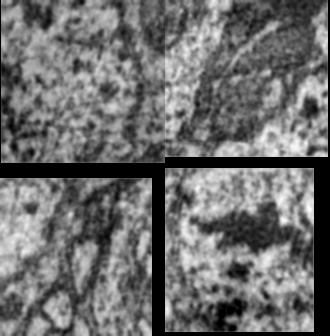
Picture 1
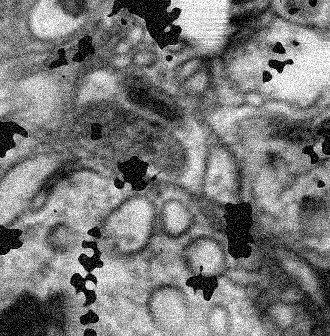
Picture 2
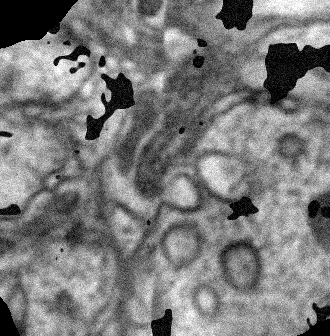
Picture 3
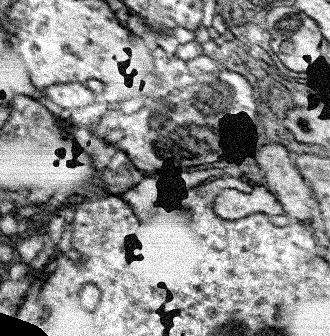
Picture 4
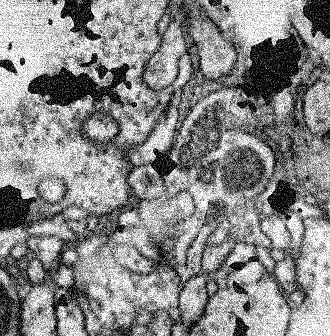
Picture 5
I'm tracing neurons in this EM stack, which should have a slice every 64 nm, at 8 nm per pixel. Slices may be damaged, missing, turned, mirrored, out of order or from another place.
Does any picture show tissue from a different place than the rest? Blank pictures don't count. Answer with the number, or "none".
1

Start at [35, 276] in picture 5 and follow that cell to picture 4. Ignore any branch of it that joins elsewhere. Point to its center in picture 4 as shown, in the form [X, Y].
[3, 252]

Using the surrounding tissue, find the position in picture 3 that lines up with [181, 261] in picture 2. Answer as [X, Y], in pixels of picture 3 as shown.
[204, 234]

